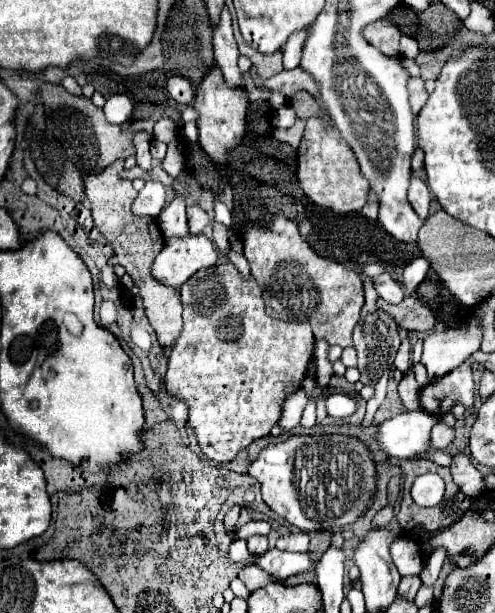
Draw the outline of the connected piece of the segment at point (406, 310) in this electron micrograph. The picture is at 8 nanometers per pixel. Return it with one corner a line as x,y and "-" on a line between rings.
409,296
405,298
401,304
393,306
385,300
377,300
379,308
383,308
387,314
395,316
399,328
405,328
405,330
415,330
415,332
431,332
437,324
437,318
435,314
431,312
431,308
427,308
419,298
415,296

